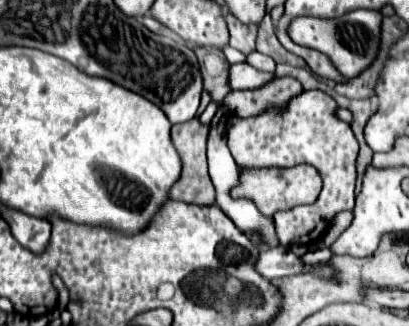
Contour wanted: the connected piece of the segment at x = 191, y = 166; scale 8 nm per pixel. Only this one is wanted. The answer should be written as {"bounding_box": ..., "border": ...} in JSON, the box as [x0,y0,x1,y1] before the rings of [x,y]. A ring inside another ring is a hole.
{"bounding_box":[171,118,215,204],"border":[[[193,118],[185,124],[175,124],[171,128],[173,144],[175,144],[175,148],[177,148],[177,152],[181,154],[181,160],[183,160],[181,178],[179,178],[179,182],[175,182],[175,186],[171,190],[173,200],[181,200],[181,202],[189,202],[189,204],[213,204],[215,202],[215,190],[213,190],[209,172],[207,172],[207,156],[205,156],[209,128],[211,126],[199,122],[199,118]]]}

